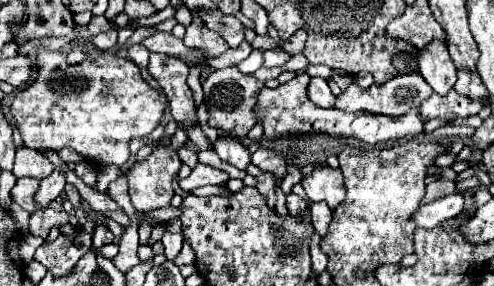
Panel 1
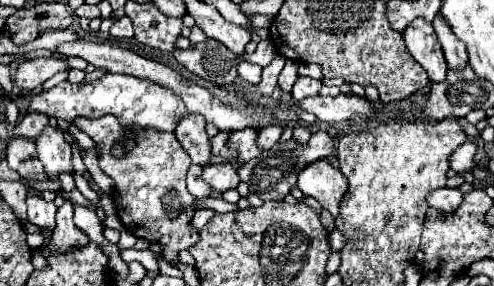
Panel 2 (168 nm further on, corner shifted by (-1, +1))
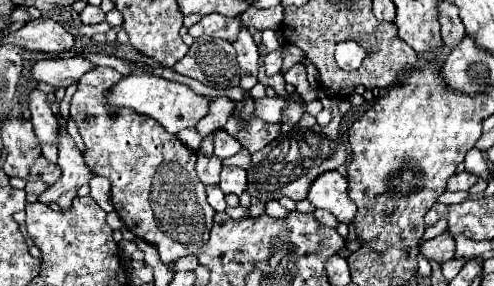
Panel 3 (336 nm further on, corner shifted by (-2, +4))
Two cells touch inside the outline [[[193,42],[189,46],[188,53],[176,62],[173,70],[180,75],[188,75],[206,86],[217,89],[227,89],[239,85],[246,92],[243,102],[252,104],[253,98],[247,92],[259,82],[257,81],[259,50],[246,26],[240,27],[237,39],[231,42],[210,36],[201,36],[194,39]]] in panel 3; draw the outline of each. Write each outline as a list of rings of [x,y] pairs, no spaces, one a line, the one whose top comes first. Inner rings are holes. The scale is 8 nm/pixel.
[[[246,26],[240,27],[237,39],[231,41],[231,44],[234,50],[236,50],[239,64],[239,86],[246,92],[243,102],[252,104],[253,98],[247,92],[259,82],[257,81],[259,72],[258,45],[256,45],[253,36],[246,29]]]
[[[201,36],[193,42],[188,53],[174,65],[176,73],[217,89],[239,85],[239,64],[231,42],[210,36]]]

